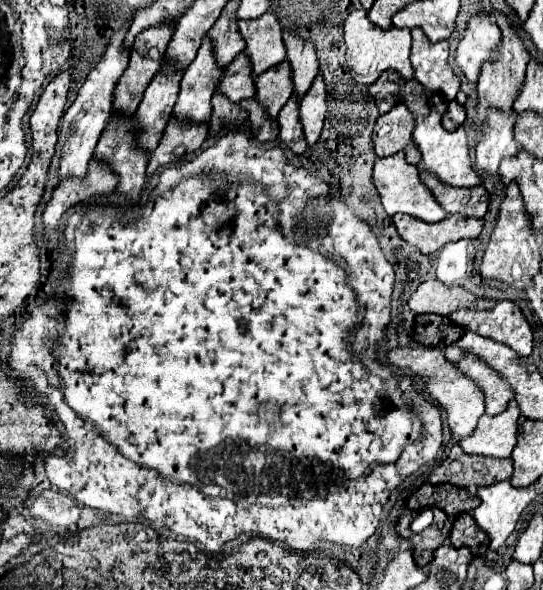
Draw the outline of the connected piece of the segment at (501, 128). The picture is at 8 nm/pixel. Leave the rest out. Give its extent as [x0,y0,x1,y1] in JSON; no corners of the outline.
[475,110,521,176]

